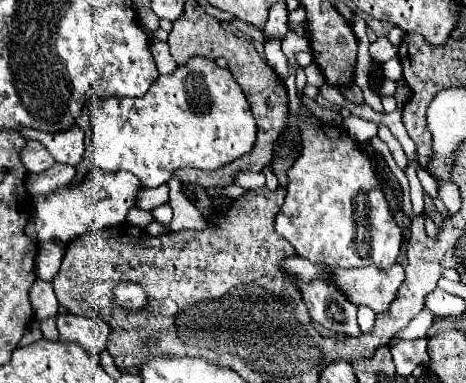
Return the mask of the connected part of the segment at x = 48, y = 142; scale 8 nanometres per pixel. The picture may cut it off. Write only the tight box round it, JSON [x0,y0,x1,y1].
[20,124,85,166]

